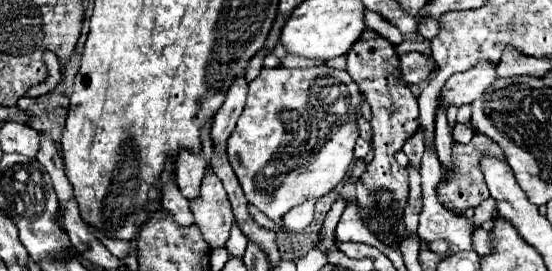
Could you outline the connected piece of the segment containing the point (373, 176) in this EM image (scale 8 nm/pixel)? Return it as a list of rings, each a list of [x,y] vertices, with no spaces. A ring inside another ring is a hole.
[[[364,30],[358,42],[350,48],[348,56],[348,68],[346,72],[352,76],[352,80],[360,86],[366,102],[372,108],[372,130],[374,130],[374,158],[368,164],[366,172],[362,174],[362,182],[370,188],[372,194],[376,194],[378,188],[390,190],[392,198],[398,202],[398,210],[402,212],[408,198],[408,172],[398,166],[394,160],[394,154],[402,148],[406,138],[410,138],[420,122],[418,122],[418,102],[416,96],[410,92],[408,84],[402,80],[402,74],[398,72],[398,54],[394,50],[394,44],[380,36],[374,30]]]

